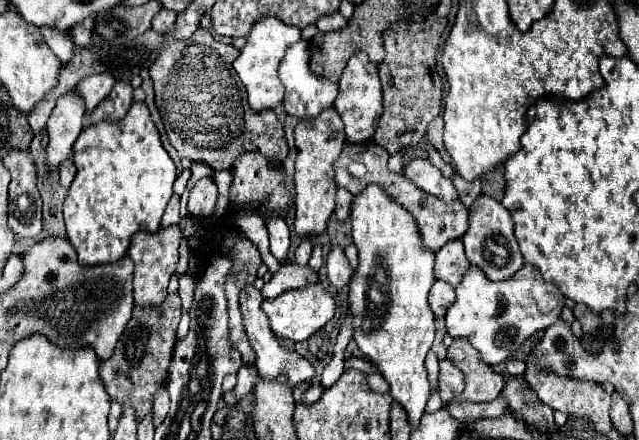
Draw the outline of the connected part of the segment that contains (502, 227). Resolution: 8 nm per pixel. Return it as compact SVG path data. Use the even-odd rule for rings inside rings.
M478 196L476 202L472 204L472 208L470 208L470 228L468 228L468 232L464 234L462 242L464 242L464 250L466 250L468 262L470 262L472 266L478 266L478 268L486 274L486 278L490 278L492 282L508 280L508 278L512 278L512 276L524 266L522 254L520 254L518 244L516 244L516 238L514 238L512 218L510 218L508 210L506 210L500 202L496 202L494 198L490 198L490 196ZM488 244L500 244L500 246L504 246L504 248L508 250L510 256L508 256L508 264L506 264L504 268L498 268L498 266L492 264L492 260L488 258L490 252L486 250Z

